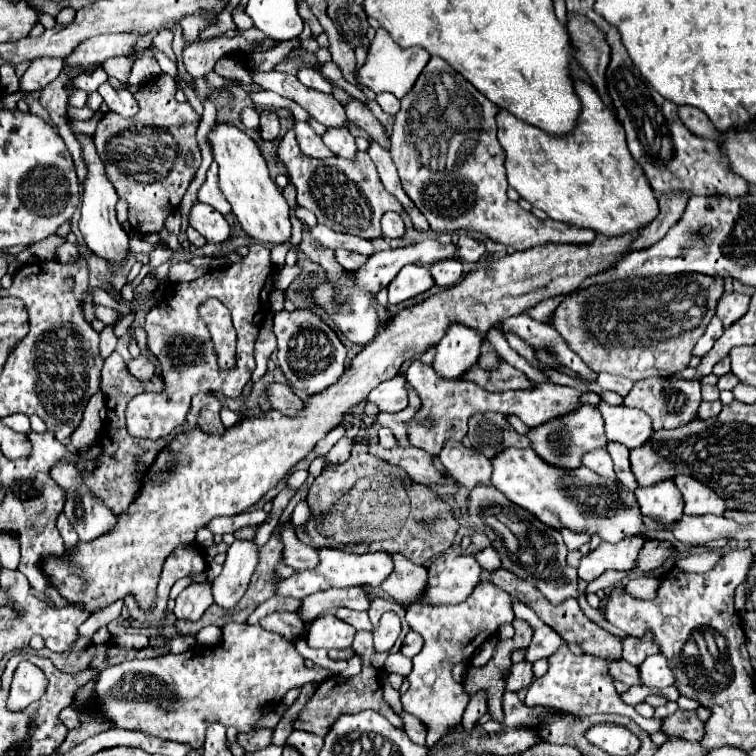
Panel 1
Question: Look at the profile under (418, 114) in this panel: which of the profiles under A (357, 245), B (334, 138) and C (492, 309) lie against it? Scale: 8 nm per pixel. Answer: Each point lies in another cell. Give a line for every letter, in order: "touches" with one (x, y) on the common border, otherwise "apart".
A: apart
B: apart
C: touches (558, 244)

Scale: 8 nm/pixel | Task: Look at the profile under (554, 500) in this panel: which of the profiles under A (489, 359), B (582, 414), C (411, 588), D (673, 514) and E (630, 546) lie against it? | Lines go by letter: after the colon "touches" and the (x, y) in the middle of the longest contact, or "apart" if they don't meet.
A: apart
B: touches (549, 463)
C: apart
D: touches (637, 502)
E: touches (620, 539)

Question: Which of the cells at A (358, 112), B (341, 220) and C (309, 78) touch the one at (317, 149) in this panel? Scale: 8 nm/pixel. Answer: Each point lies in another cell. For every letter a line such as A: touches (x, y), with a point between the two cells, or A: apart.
A: apart
B: touches (303, 152)
C: apart

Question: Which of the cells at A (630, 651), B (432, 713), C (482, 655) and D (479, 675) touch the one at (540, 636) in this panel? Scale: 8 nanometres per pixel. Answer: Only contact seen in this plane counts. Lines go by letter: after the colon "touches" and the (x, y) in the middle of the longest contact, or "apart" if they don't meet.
A: apart
B: touches (513, 608)
C: apart
D: touches (529, 627)

